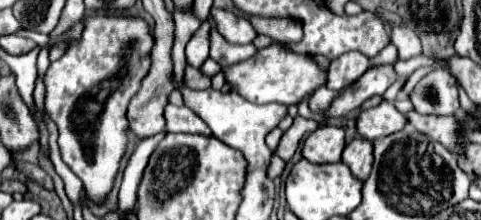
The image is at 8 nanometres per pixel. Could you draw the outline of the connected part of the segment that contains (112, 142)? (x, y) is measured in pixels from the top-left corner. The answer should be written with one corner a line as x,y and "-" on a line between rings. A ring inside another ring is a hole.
88,16
82,40
72,42
64,56
50,64
44,76
44,106
58,126
62,160
84,182
84,190
94,202
102,202
112,190
126,148
126,106
150,68
152,46
150,26
142,18

